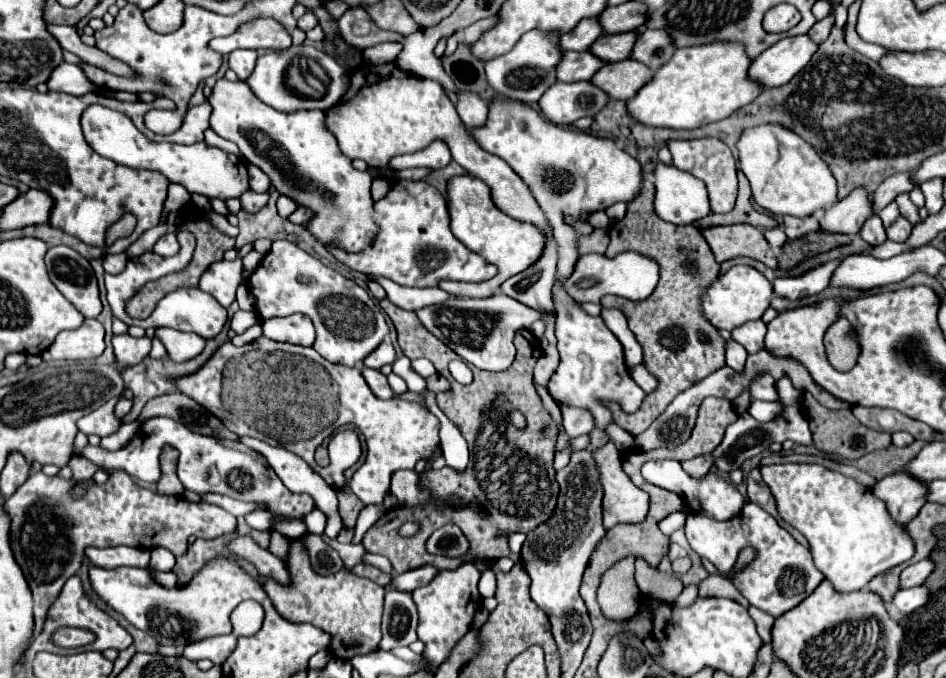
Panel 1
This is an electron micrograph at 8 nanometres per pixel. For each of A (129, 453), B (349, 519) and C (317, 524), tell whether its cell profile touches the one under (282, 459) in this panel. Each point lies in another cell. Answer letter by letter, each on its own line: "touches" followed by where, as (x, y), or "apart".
A: touches (276, 474)
B: touches (337, 509)
C: touches (326, 517)

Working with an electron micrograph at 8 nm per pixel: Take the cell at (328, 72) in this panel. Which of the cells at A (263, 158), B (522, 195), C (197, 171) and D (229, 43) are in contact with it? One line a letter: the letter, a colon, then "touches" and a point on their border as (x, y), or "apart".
A: touches (277, 108)
B: touches (342, 95)
C: apart
D: touches (281, 50)

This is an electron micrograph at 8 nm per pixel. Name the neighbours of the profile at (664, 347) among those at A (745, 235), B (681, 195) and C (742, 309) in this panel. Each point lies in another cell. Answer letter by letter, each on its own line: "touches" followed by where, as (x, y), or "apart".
A: touches (710, 247)
B: touches (653, 203)
C: touches (701, 304)

